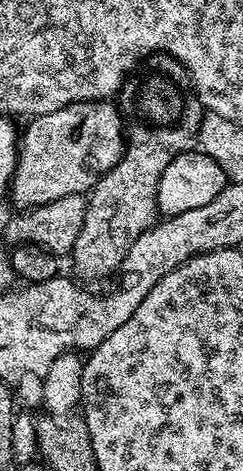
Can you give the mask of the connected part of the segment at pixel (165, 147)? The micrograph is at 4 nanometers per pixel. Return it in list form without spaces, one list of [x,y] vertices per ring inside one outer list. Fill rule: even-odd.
[[[163,54],[148,57],[146,64],[147,67],[152,67],[152,72],[145,76],[129,75],[118,93],[118,107],[126,121],[124,153],[120,161],[93,186],[87,197],[88,209],[84,225],[78,234],[78,242],[74,242],[70,253],[72,268],[81,281],[100,280],[120,268],[130,246],[134,245],[144,231],[157,223],[158,182],[162,182],[162,173],[166,171],[166,166],[170,166],[170,162],[174,162],[178,154],[193,151],[200,138],[200,123],[206,110],[196,97],[188,72],[172,56]]]

